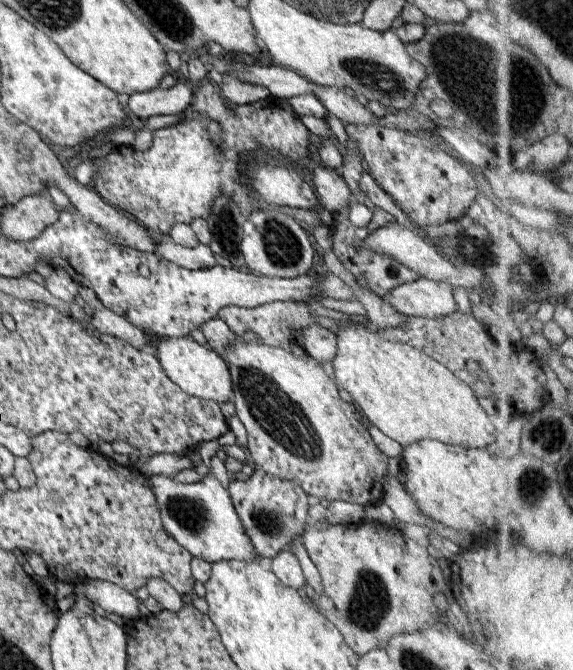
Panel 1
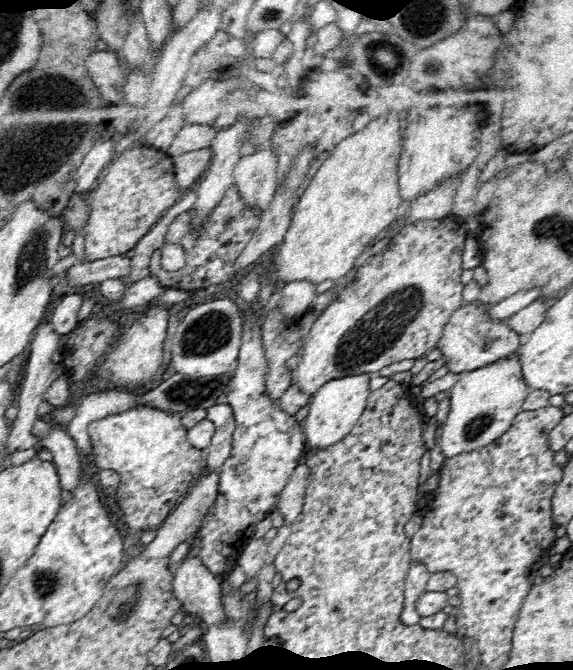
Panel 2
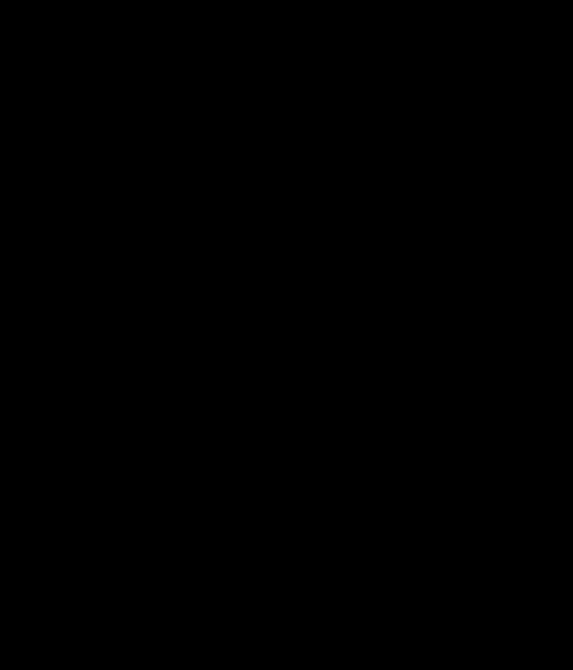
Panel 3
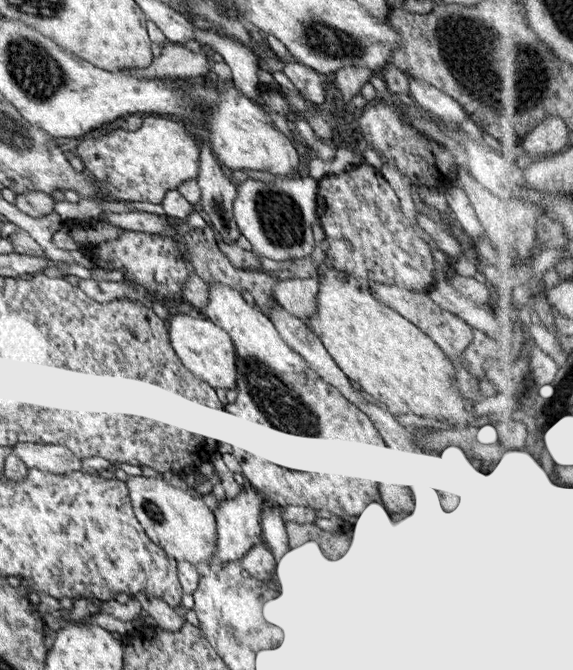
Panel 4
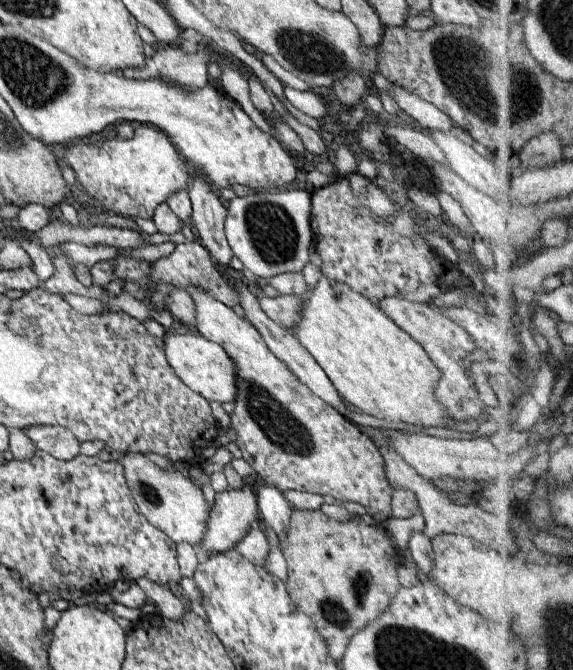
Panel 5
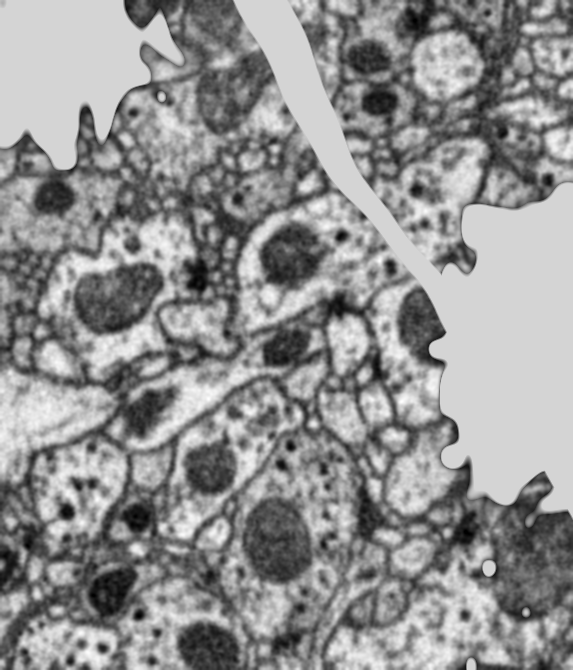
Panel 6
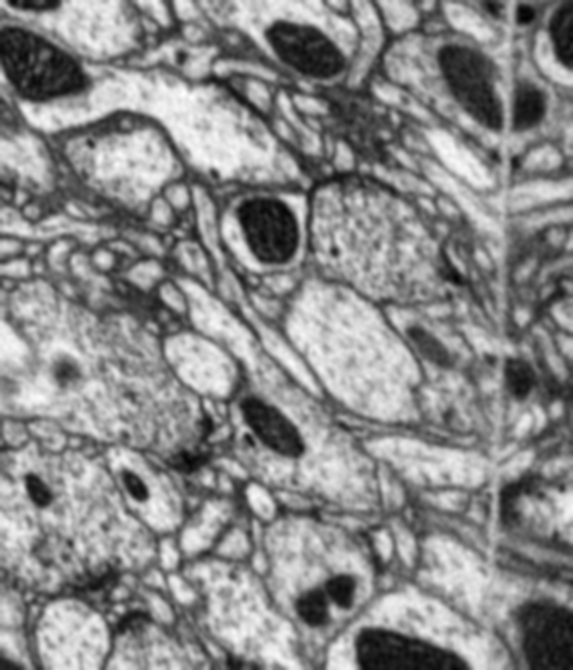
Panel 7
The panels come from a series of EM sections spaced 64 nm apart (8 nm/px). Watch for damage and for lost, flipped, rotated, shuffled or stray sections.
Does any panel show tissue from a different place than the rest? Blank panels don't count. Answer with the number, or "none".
6

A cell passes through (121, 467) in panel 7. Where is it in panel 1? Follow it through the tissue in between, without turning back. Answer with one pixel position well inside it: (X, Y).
(202, 517)

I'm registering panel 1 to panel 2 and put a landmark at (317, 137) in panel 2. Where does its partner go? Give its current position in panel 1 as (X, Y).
(470, 361)

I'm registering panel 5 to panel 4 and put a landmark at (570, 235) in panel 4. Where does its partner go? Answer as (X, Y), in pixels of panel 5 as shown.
(568, 242)

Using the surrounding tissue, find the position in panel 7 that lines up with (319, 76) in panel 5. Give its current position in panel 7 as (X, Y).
(324, 79)

